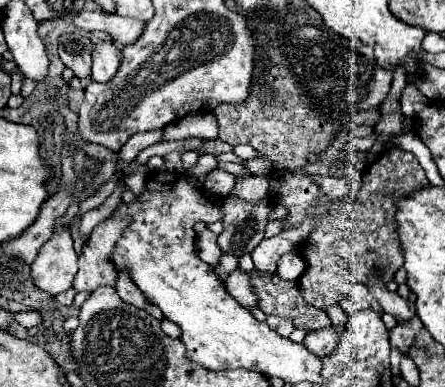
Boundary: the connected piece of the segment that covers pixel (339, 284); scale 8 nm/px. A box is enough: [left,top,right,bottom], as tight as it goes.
[297,148,427,310]

